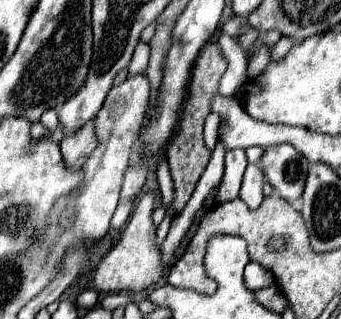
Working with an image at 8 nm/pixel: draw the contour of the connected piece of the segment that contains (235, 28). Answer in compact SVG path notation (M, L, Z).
M233 16L233 18L229 18L223 26L221 26L221 32L223 34L227 34L227 36L237 36L239 32L241 32L241 26L243 26L245 22L243 22L243 18L239 18L239 16Z

